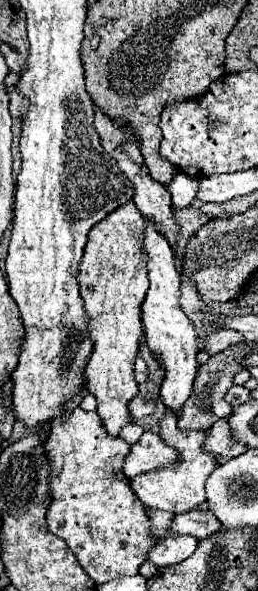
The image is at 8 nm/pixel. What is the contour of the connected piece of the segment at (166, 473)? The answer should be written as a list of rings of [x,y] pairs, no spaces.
[[[166,408],[164,418],[158,422],[158,436],[178,452],[178,460],[166,468],[158,468],[134,476],[130,480],[132,490],[146,506],[158,510],[166,510],[172,514],[184,514],[196,510],[200,504],[206,502],[206,480],[216,470],[218,464],[218,458],[204,450],[208,430],[180,430],[178,414],[172,408]]]

